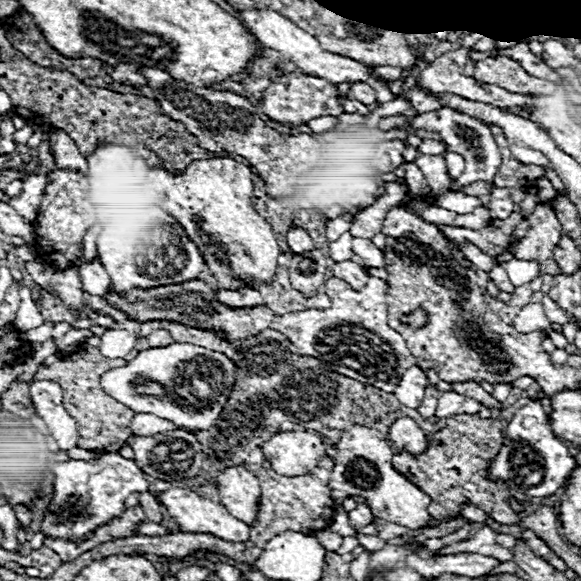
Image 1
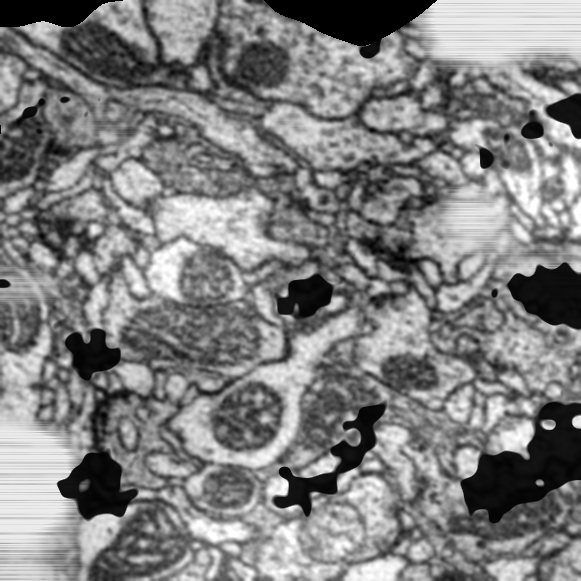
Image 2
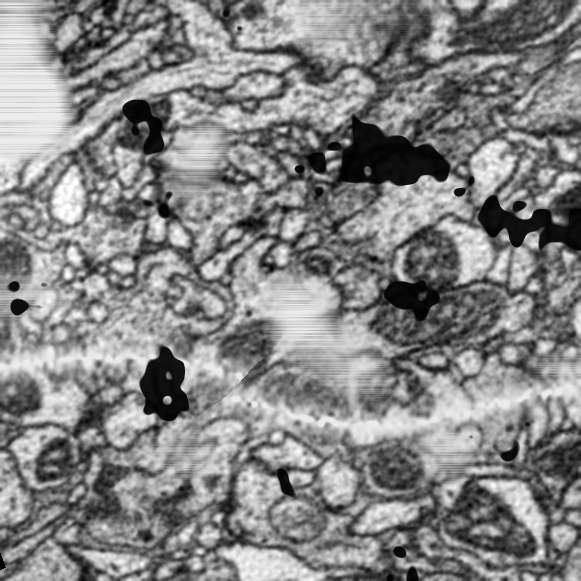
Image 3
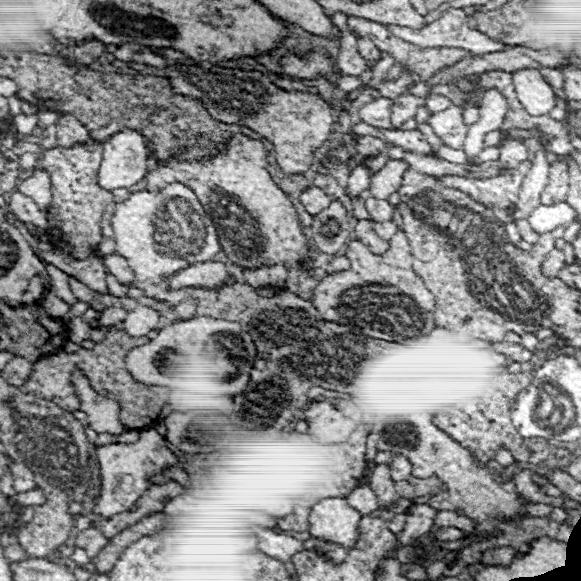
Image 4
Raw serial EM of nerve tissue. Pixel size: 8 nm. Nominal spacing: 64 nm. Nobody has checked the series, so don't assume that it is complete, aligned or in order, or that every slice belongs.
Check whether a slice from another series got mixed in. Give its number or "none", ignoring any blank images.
none

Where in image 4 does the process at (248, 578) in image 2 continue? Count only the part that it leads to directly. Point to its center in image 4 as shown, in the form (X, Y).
(178, 475)

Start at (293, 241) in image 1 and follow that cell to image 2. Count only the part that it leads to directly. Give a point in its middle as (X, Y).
(352, 274)

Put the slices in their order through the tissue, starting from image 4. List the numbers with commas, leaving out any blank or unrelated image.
4, 1, 3, 2

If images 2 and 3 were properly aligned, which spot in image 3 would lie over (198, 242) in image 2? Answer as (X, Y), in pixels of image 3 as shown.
(436, 221)

